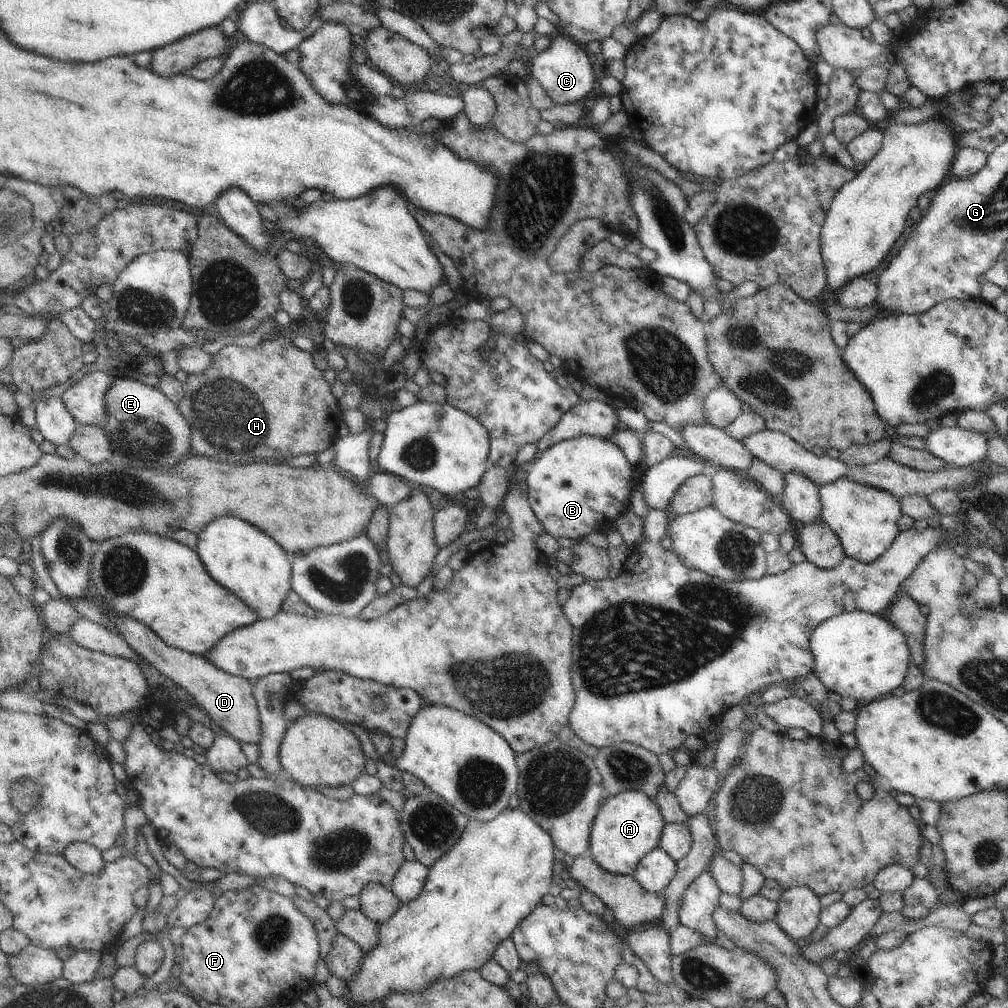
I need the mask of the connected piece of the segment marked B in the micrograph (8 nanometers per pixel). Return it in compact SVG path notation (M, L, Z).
M586 434L563 440L546 450L537 457L524 478L530 508L546 532L556 539L560 537L579 539L592 532L609 531L618 516L629 508L634 472L635 467L628 462L620 446L608 437L600 438Z

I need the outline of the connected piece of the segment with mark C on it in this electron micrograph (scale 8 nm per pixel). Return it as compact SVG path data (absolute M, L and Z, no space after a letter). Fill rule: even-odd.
M557 30L548 48L528 63L529 72L540 82L546 94L557 104L582 103L584 98L594 90L597 73L593 71L588 53L584 46L571 40Z

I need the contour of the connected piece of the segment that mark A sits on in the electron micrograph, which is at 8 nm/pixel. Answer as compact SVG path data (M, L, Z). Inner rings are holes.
M631 790L612 795L596 815L590 833L588 855L604 870L617 875L632 875L648 852L659 846L665 820L654 799L642 791Z

